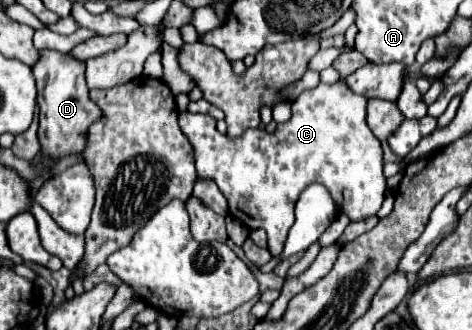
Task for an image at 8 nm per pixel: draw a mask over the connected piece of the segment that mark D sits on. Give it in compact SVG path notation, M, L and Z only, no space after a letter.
M54 50L40 52L38 64L34 64L32 74L38 88L38 106L40 106L40 128L38 140L42 154L50 160L66 160L70 156L80 158L88 144L90 126L102 120L102 110L90 100L88 86L84 80L84 62L60 54Z

